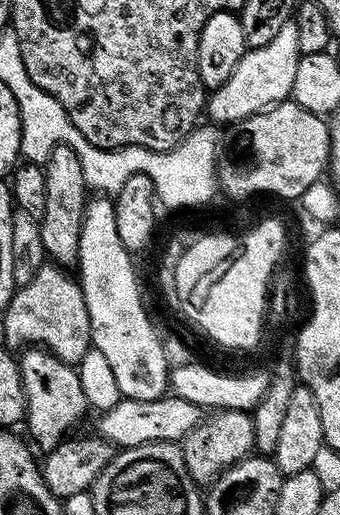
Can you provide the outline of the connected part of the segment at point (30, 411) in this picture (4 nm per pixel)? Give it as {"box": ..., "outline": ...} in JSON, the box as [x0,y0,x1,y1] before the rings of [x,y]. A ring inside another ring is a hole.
{"box":[18,346,90,454],"outline":[[[29,346],[19,353],[18,363],[20,366],[20,377],[24,387],[24,403],[26,405],[26,425],[28,432],[32,435],[31,443],[37,449],[41,448],[41,453],[47,454],[56,449],[61,442],[69,435],[68,432],[84,415],[90,412],[86,402],[86,393],[82,390],[79,371],[73,365],[62,362],[52,352],[46,351],[45,348]]]}

